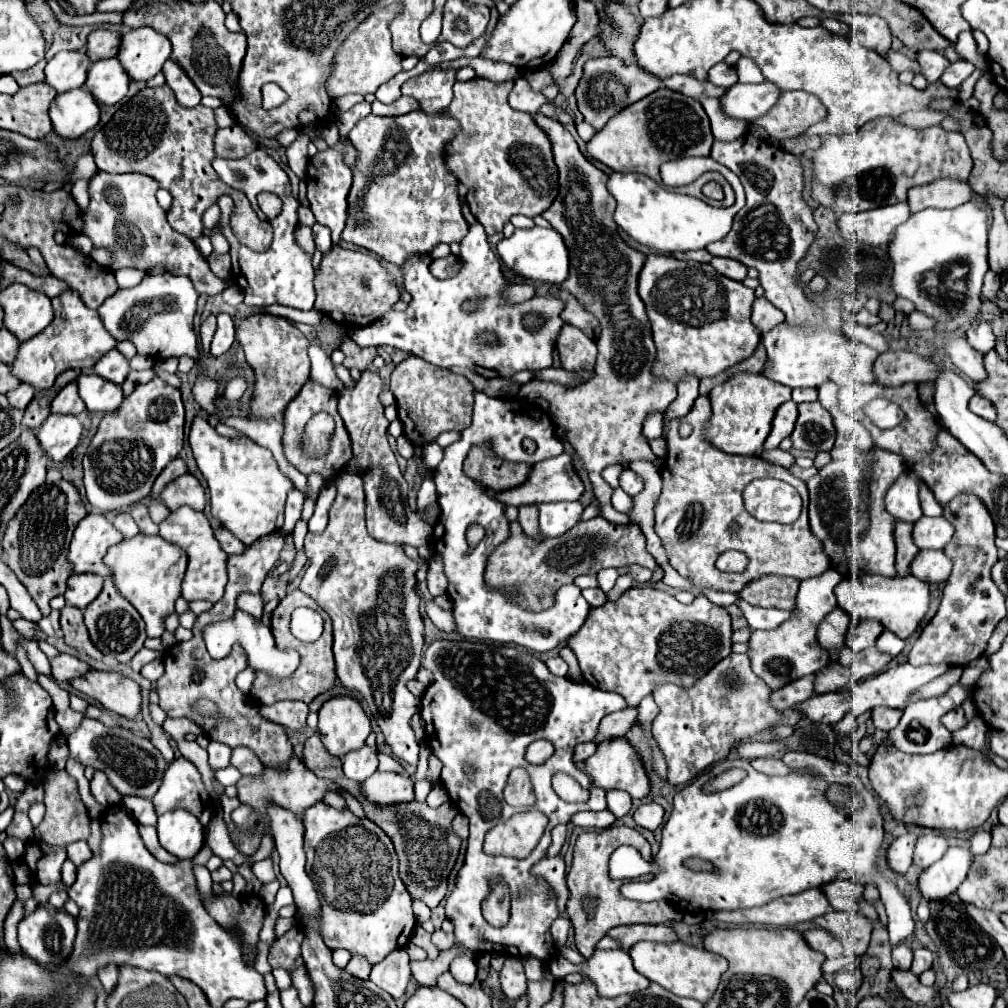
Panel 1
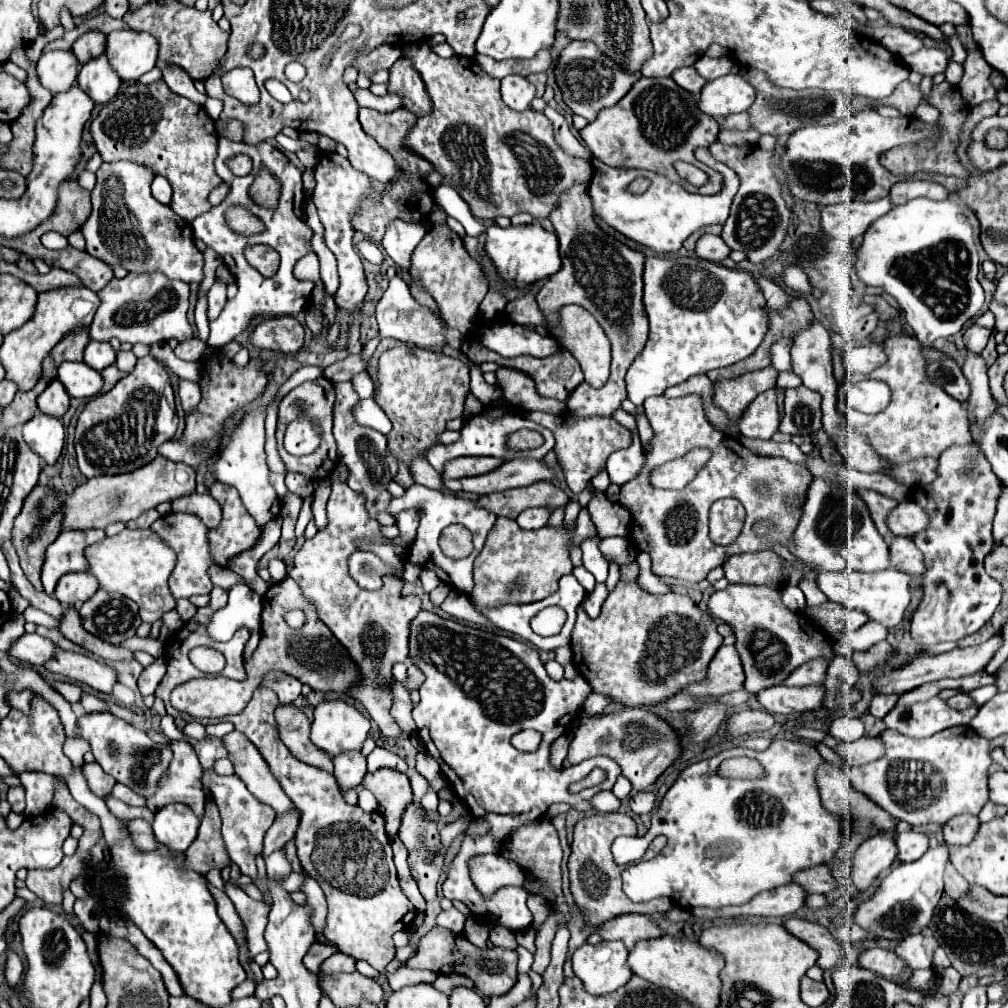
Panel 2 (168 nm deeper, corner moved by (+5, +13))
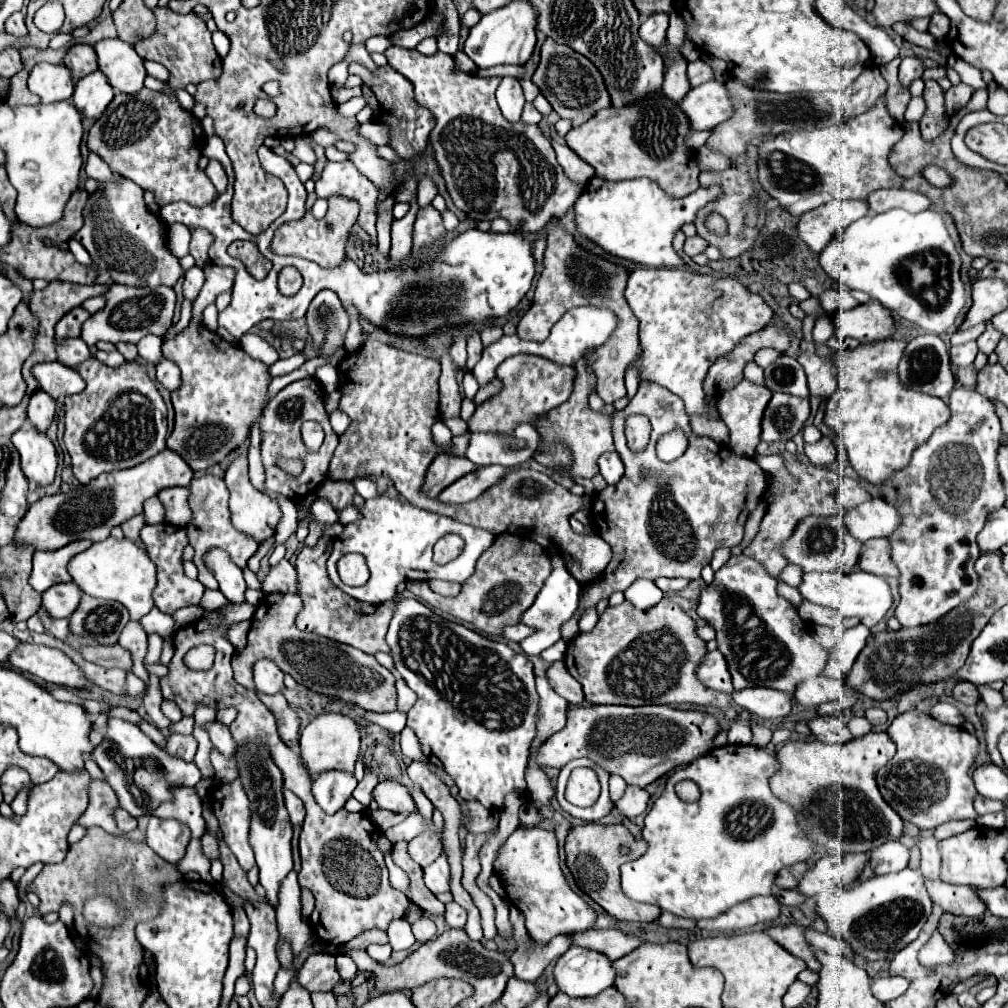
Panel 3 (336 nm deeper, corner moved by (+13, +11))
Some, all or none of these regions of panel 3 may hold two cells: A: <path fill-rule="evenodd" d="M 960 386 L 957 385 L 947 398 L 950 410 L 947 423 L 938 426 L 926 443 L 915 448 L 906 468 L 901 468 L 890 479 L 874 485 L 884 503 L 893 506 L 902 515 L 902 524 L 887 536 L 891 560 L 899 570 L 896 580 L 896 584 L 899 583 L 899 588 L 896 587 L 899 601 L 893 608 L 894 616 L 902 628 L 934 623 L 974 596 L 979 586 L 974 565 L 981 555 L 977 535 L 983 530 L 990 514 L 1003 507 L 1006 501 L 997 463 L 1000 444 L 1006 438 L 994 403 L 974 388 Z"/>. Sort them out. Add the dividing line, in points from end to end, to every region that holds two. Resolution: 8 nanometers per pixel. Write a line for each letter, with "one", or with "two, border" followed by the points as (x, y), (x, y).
A: one

